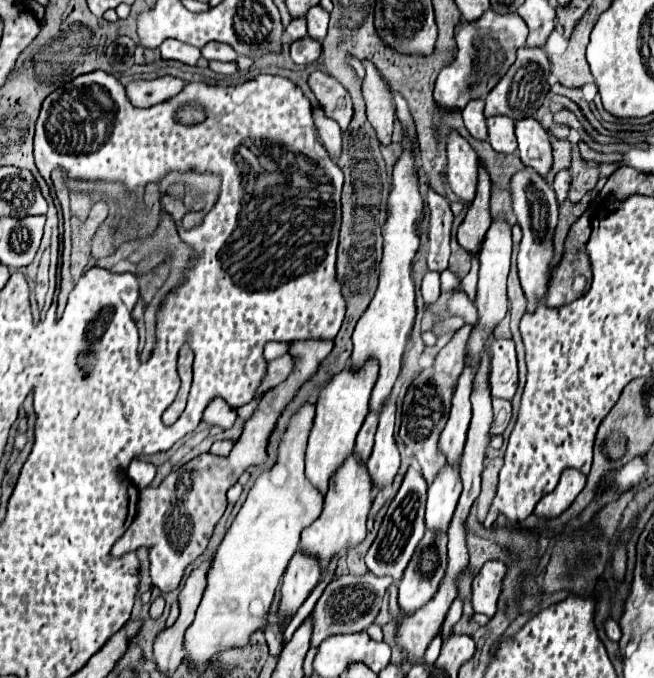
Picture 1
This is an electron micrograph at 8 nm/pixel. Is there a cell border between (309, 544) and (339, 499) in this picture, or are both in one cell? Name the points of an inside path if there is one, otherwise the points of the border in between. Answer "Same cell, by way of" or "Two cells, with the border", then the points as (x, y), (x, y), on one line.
Same cell, by way of (334, 524)

